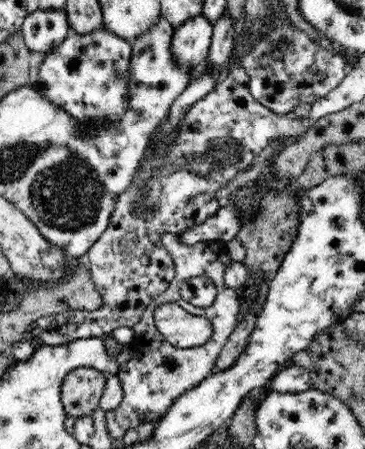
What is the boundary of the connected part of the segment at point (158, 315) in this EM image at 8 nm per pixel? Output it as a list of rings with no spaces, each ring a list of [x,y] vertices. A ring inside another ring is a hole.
[[[164,302],[153,311],[157,329],[164,338],[178,348],[192,348],[203,345],[211,339],[212,332],[202,332],[206,322],[198,322],[198,316],[176,308],[175,302]],[[192,328],[192,332],[188,332]]]

